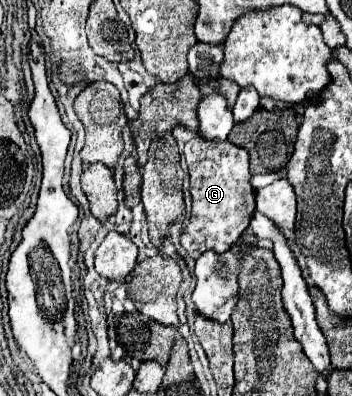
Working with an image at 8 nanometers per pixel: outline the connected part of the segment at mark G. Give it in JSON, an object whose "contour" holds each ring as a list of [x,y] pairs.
{"contour":[[[195,136],[185,144],[185,160],[189,168],[189,192],[193,198],[193,208],[191,208],[191,218],[187,226],[181,232],[181,246],[187,250],[187,256],[197,260],[205,250],[213,250],[215,254],[223,254],[229,250],[237,238],[249,228],[249,222],[255,212],[255,190],[251,186],[251,172],[249,172],[249,154],[231,142],[209,142],[207,138]]]}

